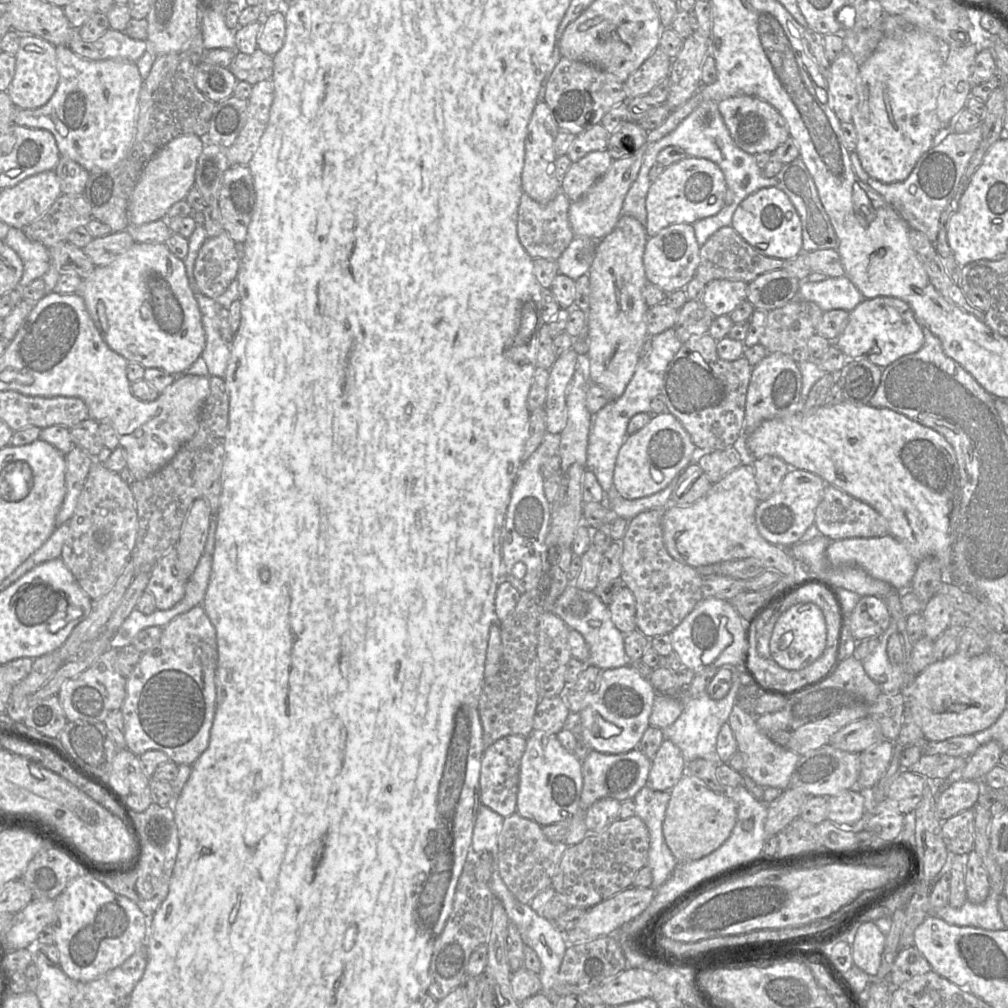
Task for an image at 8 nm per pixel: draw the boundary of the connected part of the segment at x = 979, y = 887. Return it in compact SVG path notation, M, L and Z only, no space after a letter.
M974 850L967 854L965 886L967 901L974 904L984 902L990 892L988 873Z

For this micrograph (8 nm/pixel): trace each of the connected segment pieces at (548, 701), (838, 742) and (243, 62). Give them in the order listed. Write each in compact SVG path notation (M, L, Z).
M561 696L540 699L534 716L534 731L557 735L564 729L569 714L570 710Z
M870 717L858 719L830 737L829 745L836 749L860 754L883 739L879 725Z
M259 48L251 54L236 52L227 68L237 80L253 85L272 78L274 69L273 56L263 52Z

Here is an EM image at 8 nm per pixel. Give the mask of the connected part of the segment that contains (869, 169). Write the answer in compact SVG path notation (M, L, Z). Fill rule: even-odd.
M919 29L908 31L901 38L884 37L872 55L860 65L858 103L852 115L858 138L855 151L866 173L882 183L904 181L919 158L932 147L934 137L942 129L937 116L937 99L942 86L945 59L939 40Z

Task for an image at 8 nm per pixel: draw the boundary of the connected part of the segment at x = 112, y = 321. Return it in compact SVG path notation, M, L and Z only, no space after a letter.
M134 243L128 250L118 256L110 264L105 266L96 266L92 273L82 280L77 293L79 293L84 299L86 309L101 332L106 344L126 360L136 362L144 368L158 368L169 374L179 375L188 369L199 357L201 357L206 344L201 312L194 296L194 292L190 287L183 260L172 254L164 243Z

